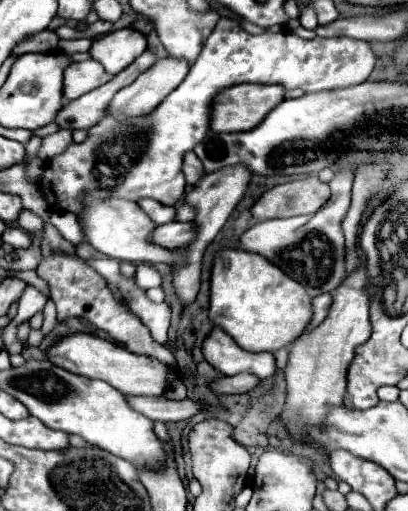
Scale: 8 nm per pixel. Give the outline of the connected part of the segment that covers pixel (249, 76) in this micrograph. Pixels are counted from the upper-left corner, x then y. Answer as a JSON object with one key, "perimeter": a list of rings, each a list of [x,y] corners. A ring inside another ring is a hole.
{"perimeter":[[[222,17],[210,37],[204,43],[202,53],[198,59],[192,63],[190,73],[186,79],[180,83],[178,89],[174,89],[150,115],[146,117],[128,117],[124,121],[118,121],[114,115],[108,113],[102,121],[98,121],[94,127],[88,129],[88,137],[84,143],[76,145],[72,143],[62,155],[50,159],[44,167],[44,173],[40,177],[38,191],[46,199],[46,203],[52,209],[58,211],[70,211],[74,215],[80,215],[84,211],[84,197],[94,197],[94,199],[126,199],[126,201],[140,201],[144,197],[156,199],[162,205],[176,205],[178,199],[184,195],[184,173],[182,173],[182,157],[184,153],[192,151],[208,133],[210,129],[210,113],[212,113],[212,103],[214,97],[228,87],[234,87],[238,83],[278,83],[284,85],[286,89],[302,89],[304,93],[314,93],[314,91],[330,91],[338,87],[350,87],[364,83],[368,75],[372,73],[376,65],[374,51],[370,49],[370,43],[350,39],[350,37],[332,37],[332,39],[322,39],[314,37],[310,41],[300,39],[298,35],[290,31],[282,33],[262,33],[262,35],[250,35],[240,27],[236,19]]]}

